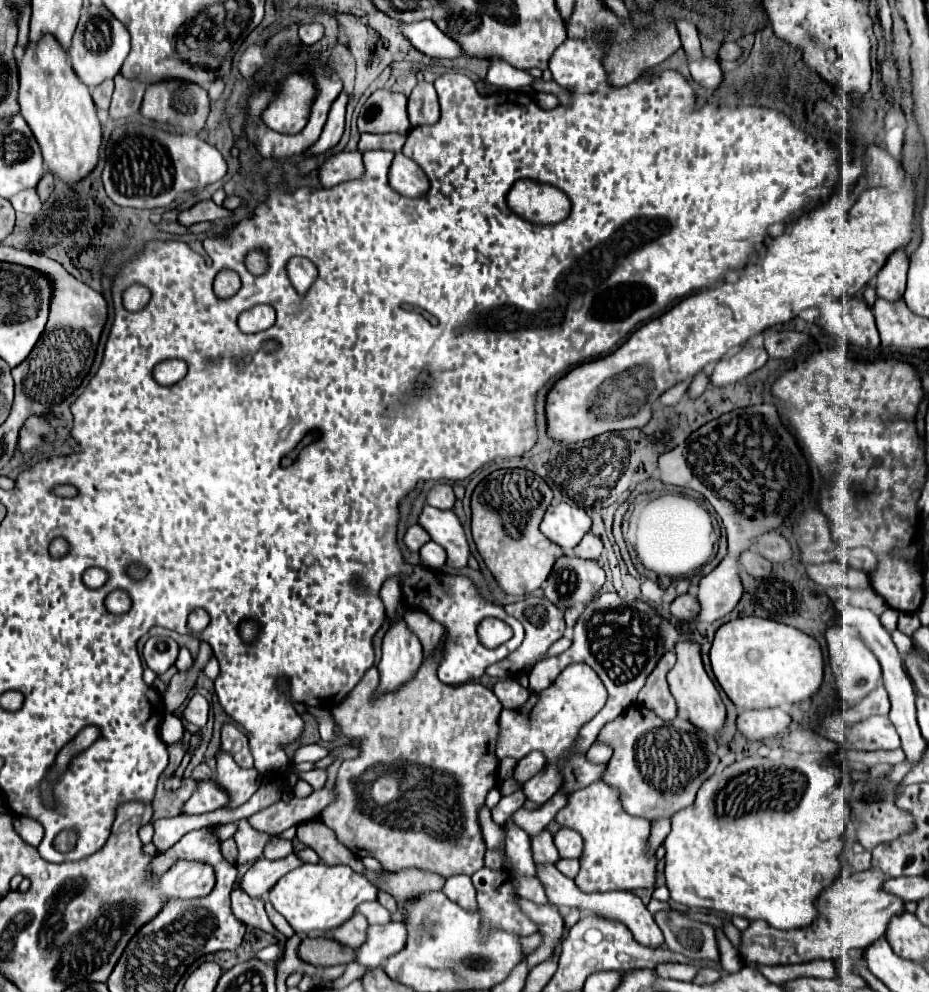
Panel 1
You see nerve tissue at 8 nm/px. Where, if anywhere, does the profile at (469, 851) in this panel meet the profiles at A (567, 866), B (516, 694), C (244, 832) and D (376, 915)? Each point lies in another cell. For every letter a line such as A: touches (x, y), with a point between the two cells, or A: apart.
A: apart
B: touches (497, 698)
C: touches (266, 833)
D: apart

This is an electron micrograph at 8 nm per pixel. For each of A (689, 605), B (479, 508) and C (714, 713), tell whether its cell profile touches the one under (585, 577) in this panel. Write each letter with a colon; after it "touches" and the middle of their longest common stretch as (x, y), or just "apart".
A: apart
B: touches (551, 568)
C: apart

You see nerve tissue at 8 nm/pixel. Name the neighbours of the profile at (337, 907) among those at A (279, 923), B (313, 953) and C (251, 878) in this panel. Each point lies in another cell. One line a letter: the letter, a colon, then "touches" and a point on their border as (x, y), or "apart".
A: touches (281, 915)
B: touches (312, 934)
C: touches (282, 877)

